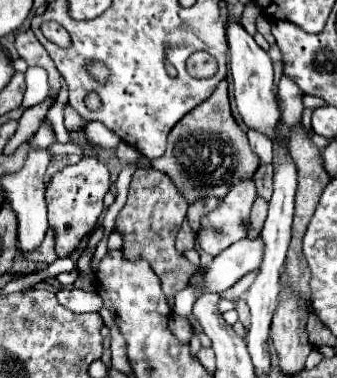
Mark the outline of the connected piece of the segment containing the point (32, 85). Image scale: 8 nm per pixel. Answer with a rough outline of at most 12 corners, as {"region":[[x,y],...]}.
{"region":[[27,69],[21,111],[45,101],[47,73]]}

